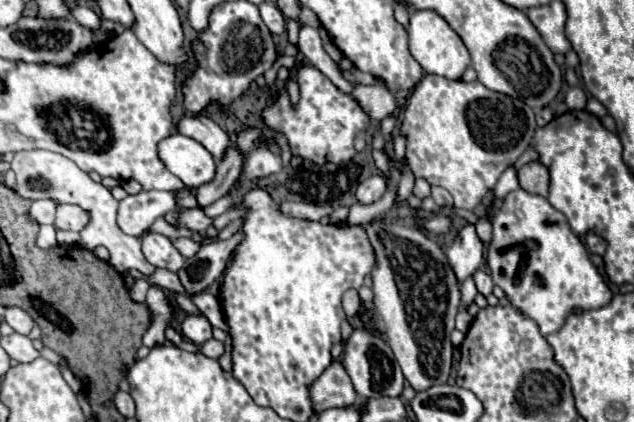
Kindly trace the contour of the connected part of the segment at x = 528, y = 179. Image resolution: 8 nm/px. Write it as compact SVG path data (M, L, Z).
M529 162L517 170L519 184L523 190L539 196L547 196L549 190L549 172L539 162Z

